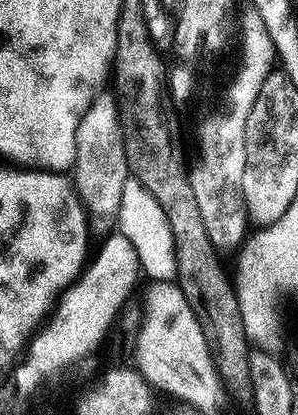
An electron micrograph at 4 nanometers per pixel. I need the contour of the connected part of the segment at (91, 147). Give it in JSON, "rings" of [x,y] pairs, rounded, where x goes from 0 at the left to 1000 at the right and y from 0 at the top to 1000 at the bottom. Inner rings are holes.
{"rings":[[[329,224],[255,308],[255,386],[245,398],[248,448],[302,518],[383,523],[413,472],[413,443],[440,424],[419,345],[409,342],[403,255],[376,224]]]}

